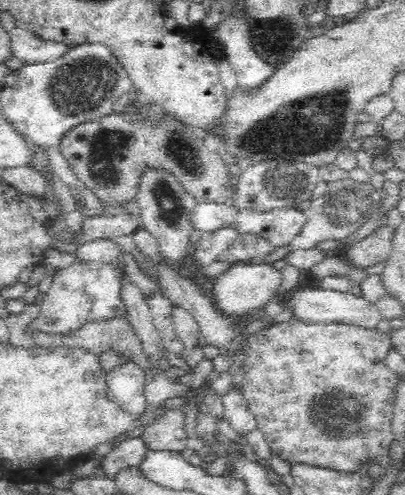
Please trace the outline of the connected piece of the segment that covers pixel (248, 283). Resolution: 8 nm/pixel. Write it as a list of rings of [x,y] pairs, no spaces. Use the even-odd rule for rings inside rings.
[[[269,264],[237,265],[237,267],[229,269],[229,272],[223,273],[221,277],[212,281],[213,302],[226,317],[245,321],[258,308],[265,306],[274,296],[278,296],[282,277],[280,266]]]

